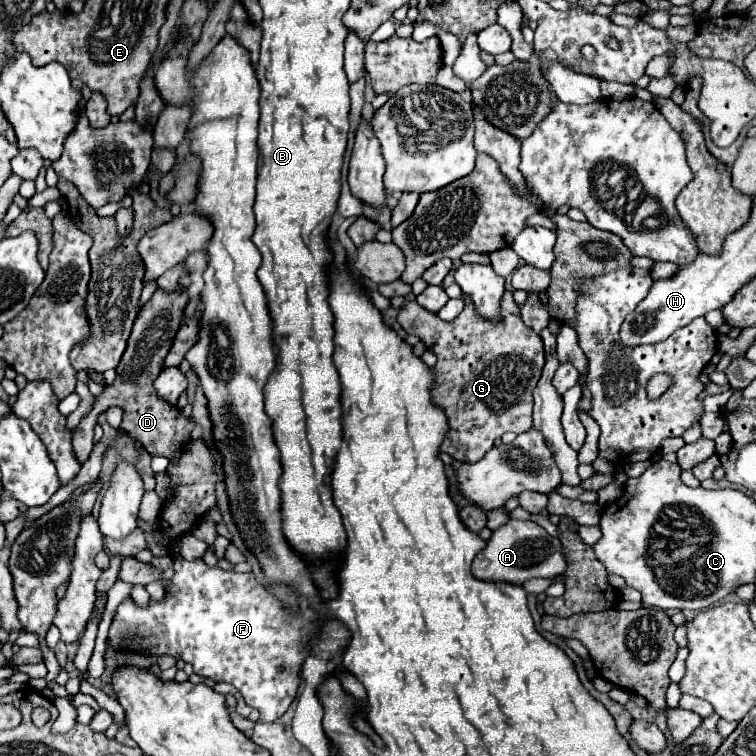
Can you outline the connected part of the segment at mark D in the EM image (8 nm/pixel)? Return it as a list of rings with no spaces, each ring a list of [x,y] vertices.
[[[176,287],[174,291],[156,289],[152,299],[140,309],[132,335],[128,339],[128,347],[122,355],[120,365],[116,367],[116,379],[112,385],[104,389],[94,401],[92,411],[78,423],[74,429],[74,453],[78,455],[78,461],[84,463],[92,451],[92,437],[96,419],[102,411],[106,411],[112,405],[118,405],[124,409],[122,429],[128,433],[130,439],[140,443],[150,455],[164,455],[168,459],[174,459],[182,451],[182,441],[190,437],[194,429],[194,419],[186,417],[176,405],[166,403],[164,399],[158,399],[158,393],[154,391],[154,379],[162,371],[162,363],[170,351],[170,343],[174,341],[174,335],[178,333],[178,327],[184,317],[184,307],[188,305],[188,291],[184,287]]]

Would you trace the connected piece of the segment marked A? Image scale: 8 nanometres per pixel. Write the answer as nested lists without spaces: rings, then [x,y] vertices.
[[[510,519],[506,525],[496,529],[486,543],[484,551],[472,563],[472,575],[476,579],[494,581],[494,583],[512,583],[522,585],[526,579],[544,577],[554,579],[566,569],[566,561],[560,549],[560,541],[548,535],[540,525],[532,521]]]

